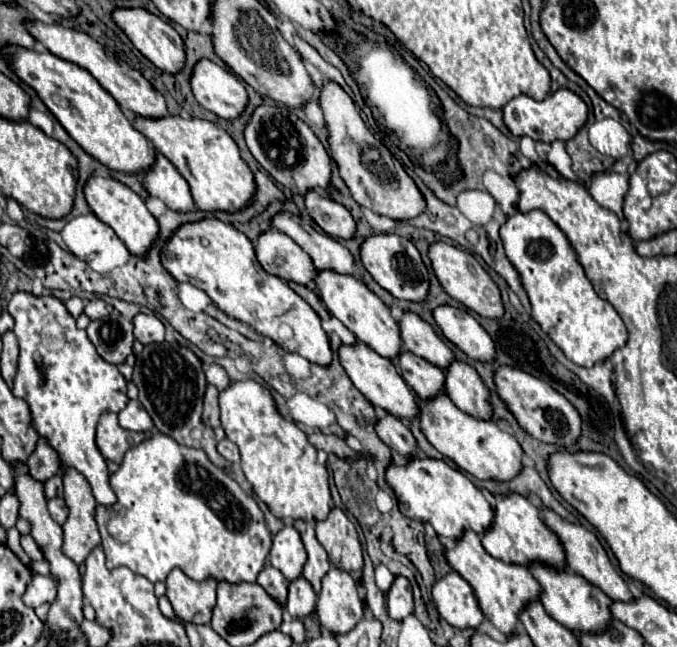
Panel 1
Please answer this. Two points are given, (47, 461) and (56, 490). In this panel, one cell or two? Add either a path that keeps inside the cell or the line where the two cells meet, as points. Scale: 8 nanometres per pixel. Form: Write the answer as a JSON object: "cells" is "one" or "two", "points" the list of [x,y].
{"cells":"two","points":[[44,483],[47,480],[49,480],[51,476],[56,476],[57,474],[60,474]]}

